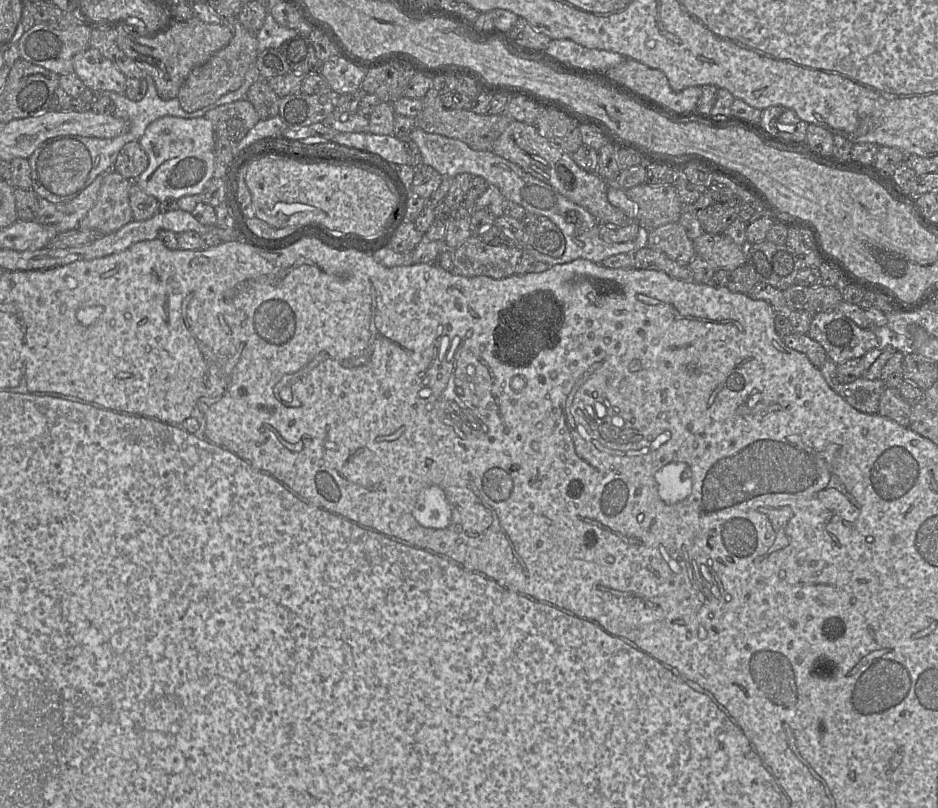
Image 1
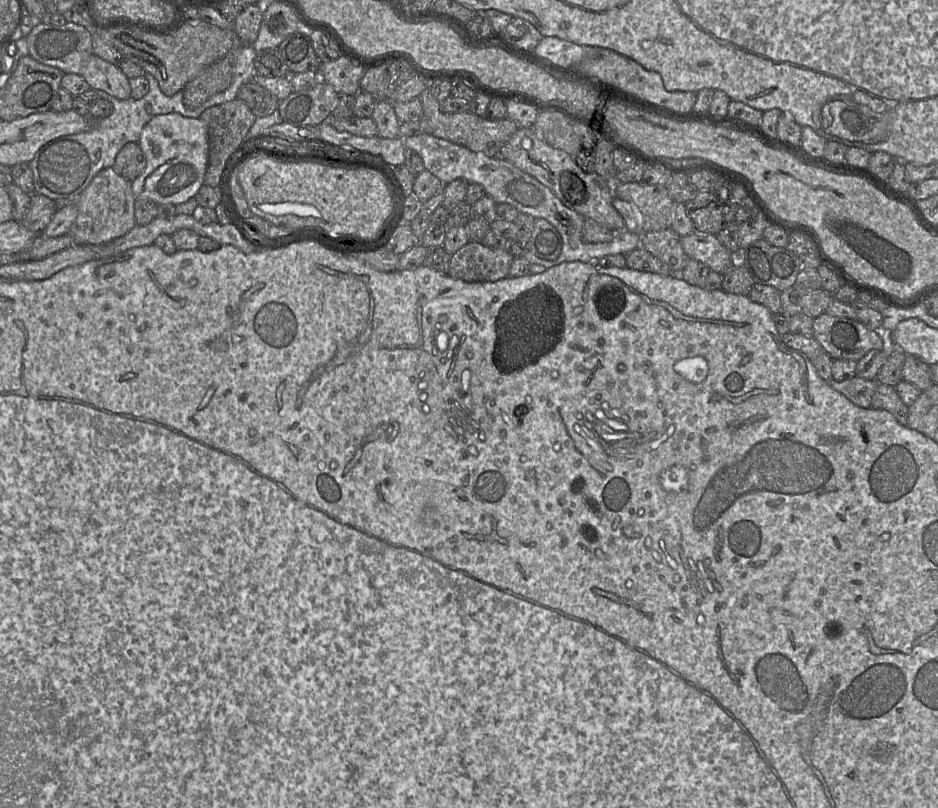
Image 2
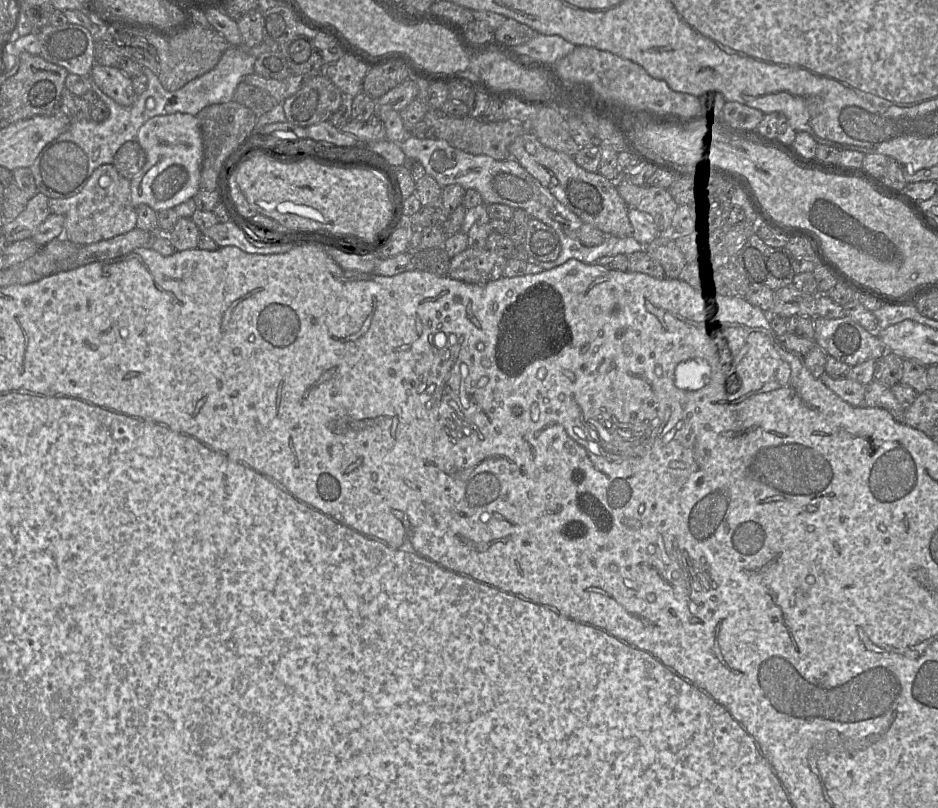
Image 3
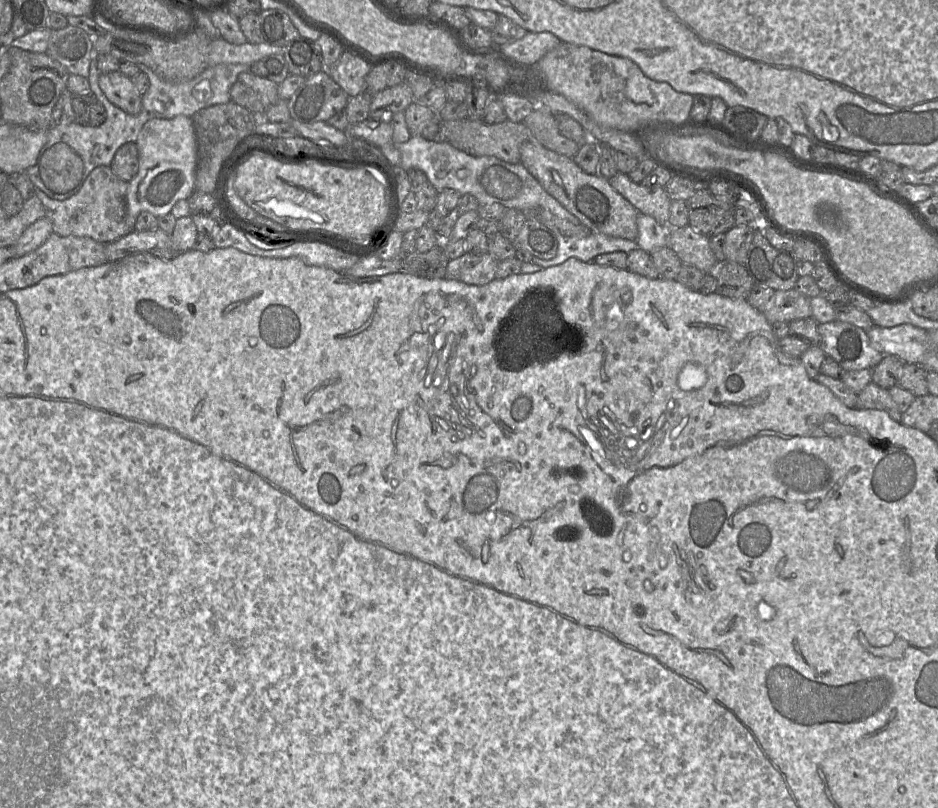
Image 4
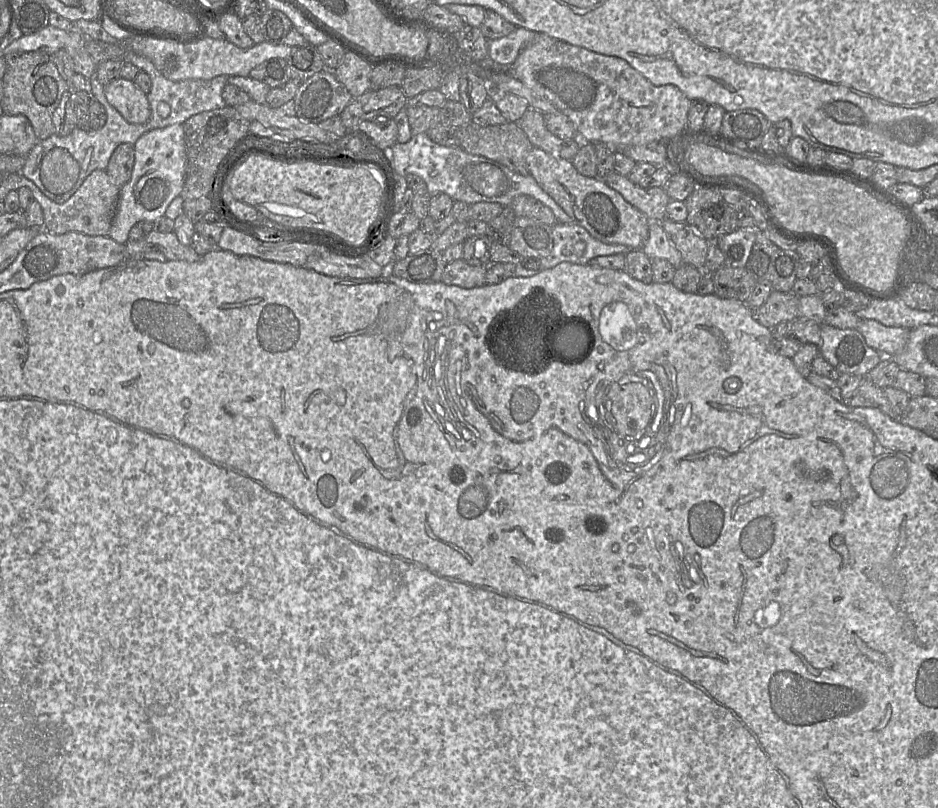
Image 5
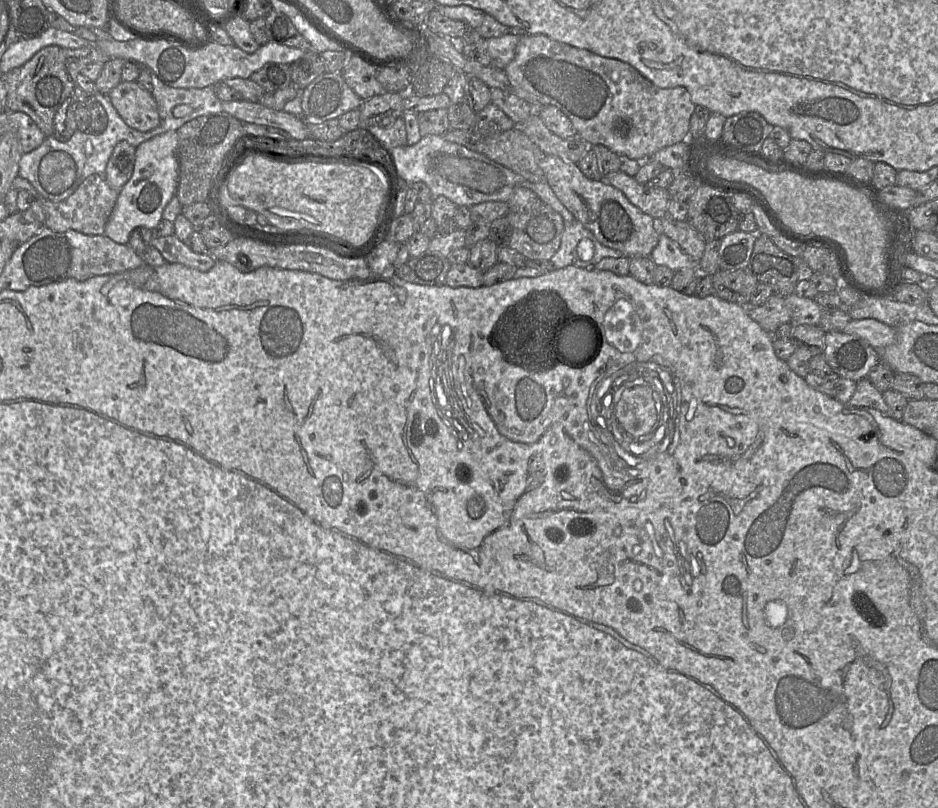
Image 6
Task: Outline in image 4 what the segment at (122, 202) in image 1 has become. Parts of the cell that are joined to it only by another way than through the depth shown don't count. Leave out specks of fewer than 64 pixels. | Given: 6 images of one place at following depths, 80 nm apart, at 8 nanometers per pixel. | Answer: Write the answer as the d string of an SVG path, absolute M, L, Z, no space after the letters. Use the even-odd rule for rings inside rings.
M98 166L89 174L79 191L66 200L51 199L36 187L35 196L41 201L44 217L51 222L54 234L61 237L88 237L105 244L130 233L126 224L127 189L128 182L118 178L109 166Z

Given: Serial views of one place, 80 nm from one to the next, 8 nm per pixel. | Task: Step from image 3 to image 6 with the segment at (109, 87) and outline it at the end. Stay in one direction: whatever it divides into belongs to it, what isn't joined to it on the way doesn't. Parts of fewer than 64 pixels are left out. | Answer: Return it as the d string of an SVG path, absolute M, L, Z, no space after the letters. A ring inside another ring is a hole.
M121 81L108 96L129 127L140 132L148 132L159 126L158 107L152 93L136 81Z

